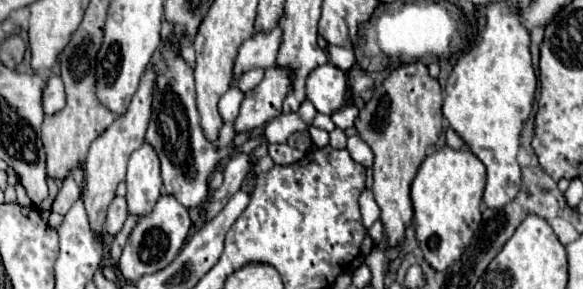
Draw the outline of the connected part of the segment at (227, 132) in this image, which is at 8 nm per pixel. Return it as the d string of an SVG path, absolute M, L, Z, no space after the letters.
M226 123L226 125L222 125L222 129L220 129L220 133L218 133L218 137L216 137L216 141L212 143L214 145L214 149L220 149L220 147L226 147L226 145L230 145L230 141L234 139L234 131L232 131L232 123Z

